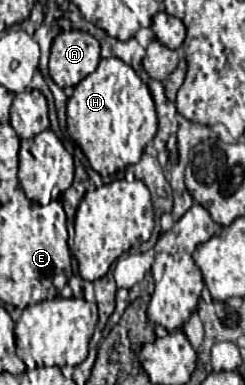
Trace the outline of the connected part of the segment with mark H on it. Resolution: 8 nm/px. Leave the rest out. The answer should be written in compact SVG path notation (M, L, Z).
M116 57L102 59L98 69L74 87L74 93L68 99L68 113L66 115L68 115L70 137L80 145L80 149L84 151L92 169L96 173L100 173L104 179L126 169L128 165L138 163L142 153L144 153L146 143L152 141L152 137L156 135L156 129L158 129L154 101L152 101L152 95L150 95L146 83L142 83L142 79L134 73L134 69L130 65L126 65L124 61L120 61Z

